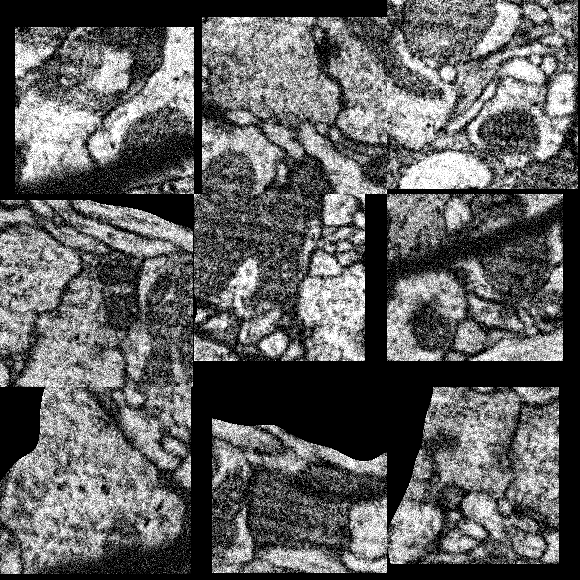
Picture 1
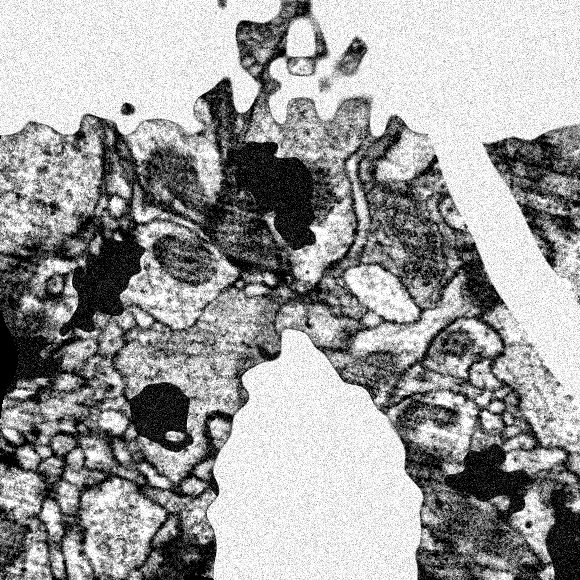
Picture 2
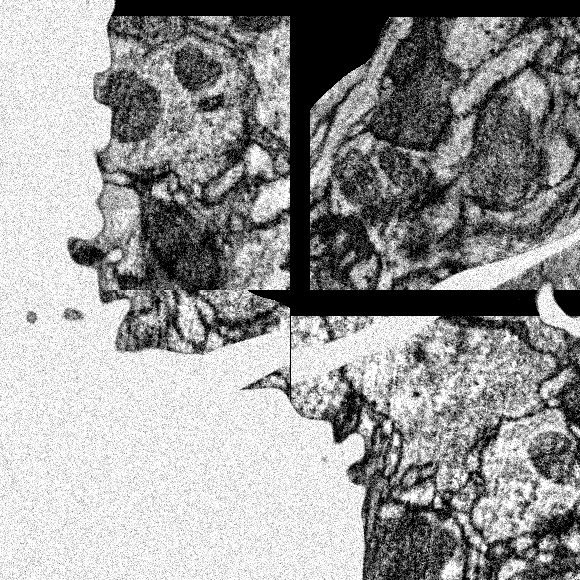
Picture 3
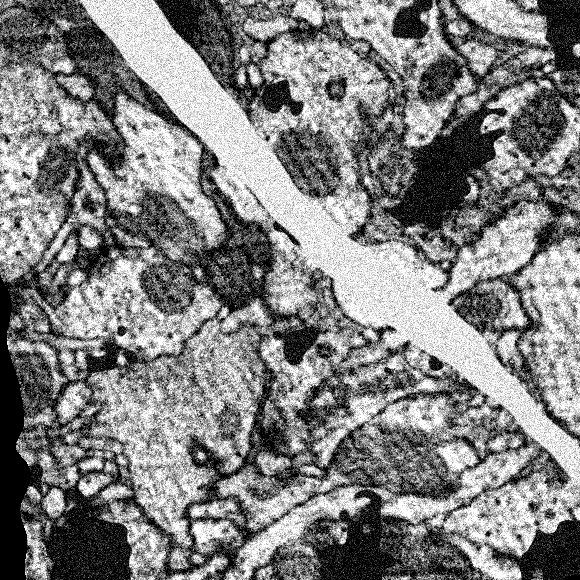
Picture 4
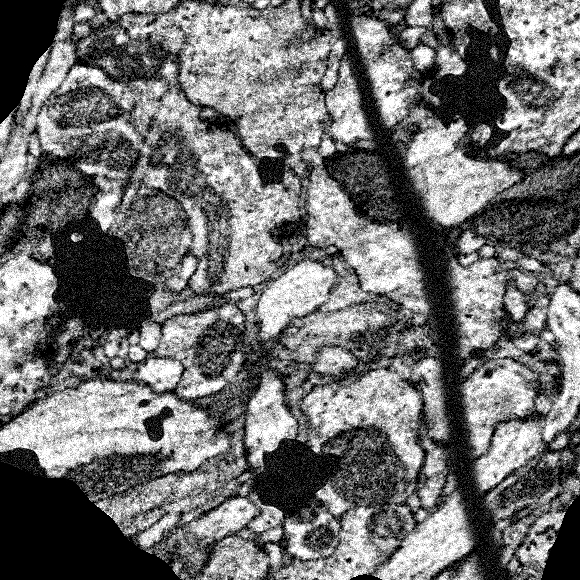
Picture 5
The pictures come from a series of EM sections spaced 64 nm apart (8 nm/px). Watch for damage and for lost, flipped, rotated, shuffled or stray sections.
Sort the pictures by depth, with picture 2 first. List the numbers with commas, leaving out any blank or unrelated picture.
2, 4, 3, 5, 1

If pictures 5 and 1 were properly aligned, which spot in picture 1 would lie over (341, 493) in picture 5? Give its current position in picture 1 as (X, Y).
(544, 253)

